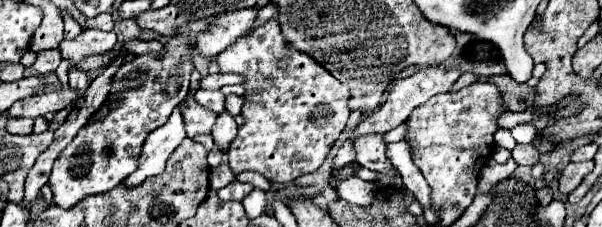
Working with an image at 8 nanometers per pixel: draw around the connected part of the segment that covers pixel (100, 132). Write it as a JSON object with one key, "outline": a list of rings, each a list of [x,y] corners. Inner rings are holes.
{"outline":[[[208,19],[190,21],[176,33],[176,37],[170,39],[170,43],[164,45],[160,55],[138,55],[120,67],[112,79],[110,91],[110,97],[116,97],[116,101],[106,103],[110,111],[100,121],[84,125],[54,163],[48,185],[58,207],[72,209],[72,205],[80,203],[84,197],[106,193],[120,185],[136,169],[144,139],[154,129],[162,127],[168,121],[172,109],[178,107],[188,95],[190,75],[194,71],[192,49],[196,35],[204,33],[208,25]],[[108,147],[110,153],[104,153]]]}

